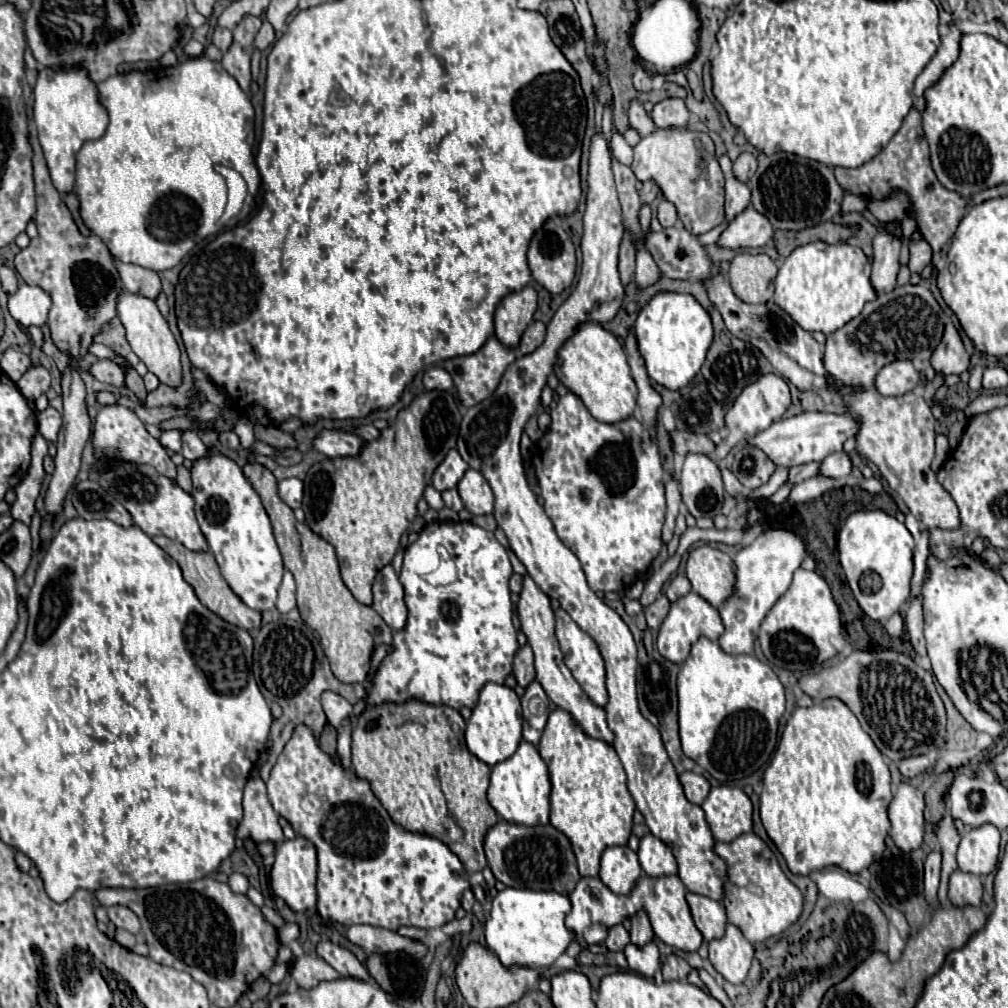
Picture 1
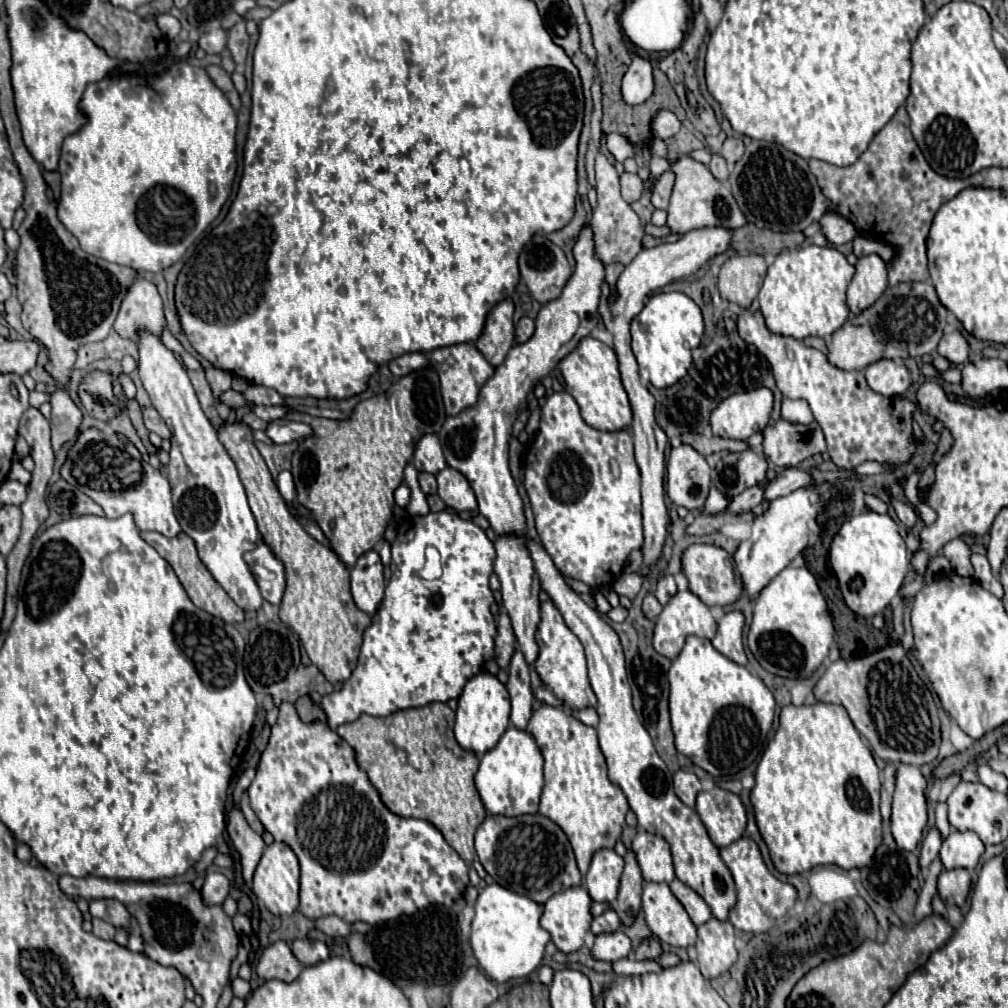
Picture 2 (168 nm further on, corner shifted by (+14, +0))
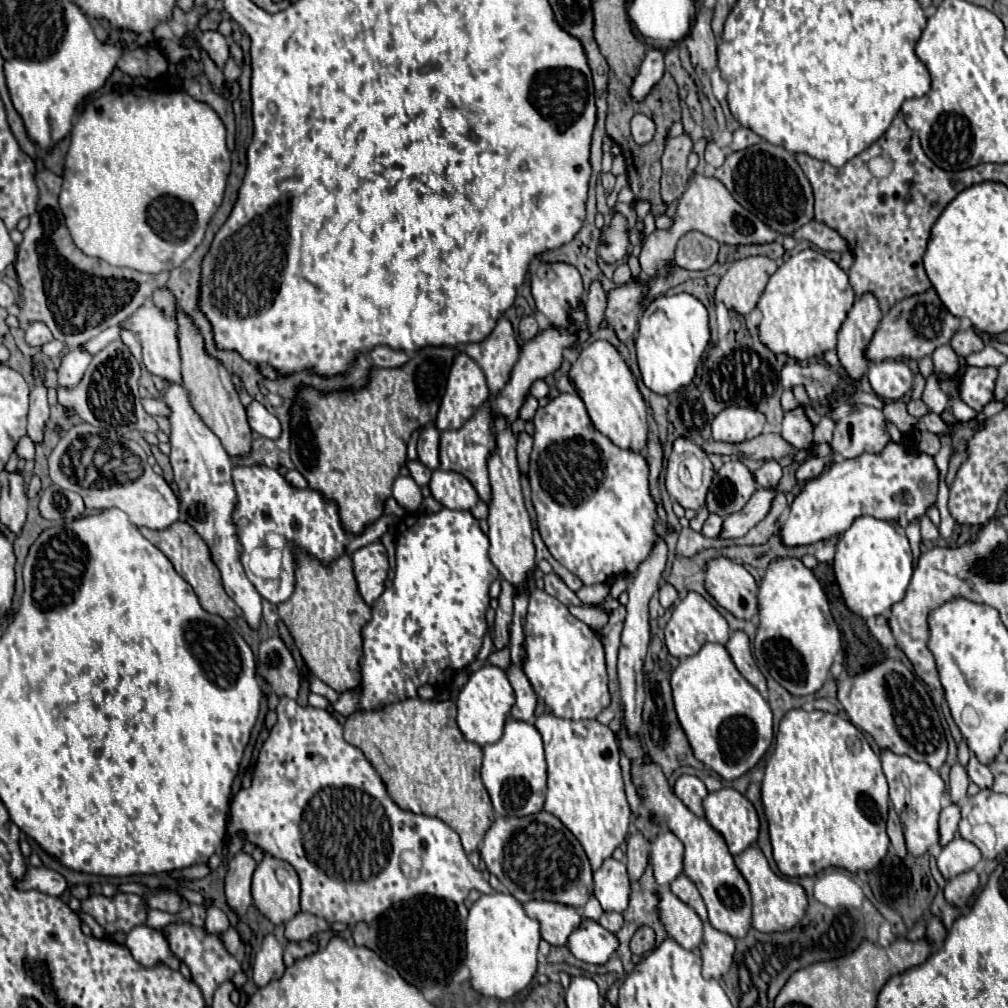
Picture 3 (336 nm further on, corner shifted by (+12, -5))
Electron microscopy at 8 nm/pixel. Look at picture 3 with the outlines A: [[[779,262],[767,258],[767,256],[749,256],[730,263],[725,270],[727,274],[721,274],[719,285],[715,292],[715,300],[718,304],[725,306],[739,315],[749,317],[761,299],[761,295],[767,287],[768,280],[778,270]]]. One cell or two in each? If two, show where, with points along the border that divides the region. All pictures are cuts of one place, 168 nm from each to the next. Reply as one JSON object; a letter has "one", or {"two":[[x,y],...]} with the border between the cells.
{"A":"one"}

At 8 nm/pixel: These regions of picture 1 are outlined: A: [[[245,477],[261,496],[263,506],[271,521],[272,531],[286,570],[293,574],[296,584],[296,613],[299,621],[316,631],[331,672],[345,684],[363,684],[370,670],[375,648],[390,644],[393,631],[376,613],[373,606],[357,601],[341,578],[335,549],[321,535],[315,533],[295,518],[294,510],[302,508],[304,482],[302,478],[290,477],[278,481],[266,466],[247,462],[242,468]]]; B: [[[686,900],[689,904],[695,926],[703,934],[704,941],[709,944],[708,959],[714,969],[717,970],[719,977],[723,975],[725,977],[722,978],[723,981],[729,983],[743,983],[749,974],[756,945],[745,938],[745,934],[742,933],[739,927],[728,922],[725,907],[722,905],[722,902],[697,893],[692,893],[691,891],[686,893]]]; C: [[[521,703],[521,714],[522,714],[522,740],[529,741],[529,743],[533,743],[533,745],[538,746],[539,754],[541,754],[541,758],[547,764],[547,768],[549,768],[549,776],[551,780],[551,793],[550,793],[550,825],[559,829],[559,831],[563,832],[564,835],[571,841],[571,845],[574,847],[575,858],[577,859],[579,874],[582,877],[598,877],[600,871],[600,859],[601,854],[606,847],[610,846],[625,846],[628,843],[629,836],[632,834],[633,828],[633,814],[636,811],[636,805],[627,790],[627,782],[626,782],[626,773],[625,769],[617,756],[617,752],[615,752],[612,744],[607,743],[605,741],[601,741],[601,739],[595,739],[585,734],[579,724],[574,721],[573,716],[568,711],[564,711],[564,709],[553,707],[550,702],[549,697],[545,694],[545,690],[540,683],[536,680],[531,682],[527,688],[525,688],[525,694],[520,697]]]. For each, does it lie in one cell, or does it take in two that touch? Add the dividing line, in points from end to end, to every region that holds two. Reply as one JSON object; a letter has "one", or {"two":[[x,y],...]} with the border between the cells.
{"A":{"two":[[278,481],[277,492],[280,498],[294,509]]},"B":{"two":[[727,921],[723,934],[718,938],[712,938],[707,941]]},"C":{"two":[[551,708],[537,743],[538,745]]}}

